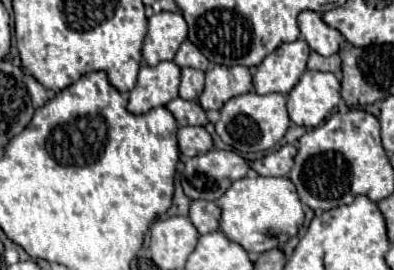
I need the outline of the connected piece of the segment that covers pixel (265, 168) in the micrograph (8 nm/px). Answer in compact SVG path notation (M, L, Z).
M285 144L279 150L273 150L263 158L255 160L251 168L257 170L257 174L261 176L287 176L293 168L295 154L297 154L297 148L293 144Z

